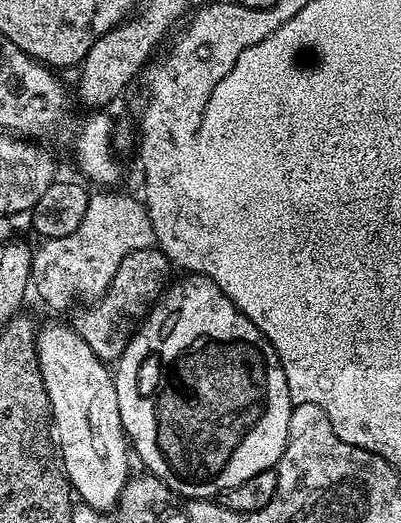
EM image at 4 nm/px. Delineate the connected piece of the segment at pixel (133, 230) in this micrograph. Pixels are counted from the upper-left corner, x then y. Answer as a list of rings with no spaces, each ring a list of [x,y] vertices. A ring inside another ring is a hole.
[[[98,191],[91,194],[82,219],[81,226],[70,235],[45,238],[35,248],[32,256],[31,286],[34,293],[50,307],[54,309],[66,308],[73,299],[86,299],[85,301],[96,301],[104,296],[110,283],[113,281],[118,264],[122,259],[134,250],[150,249],[156,245],[154,227],[150,221],[147,206],[139,198],[116,193],[120,191]]]

